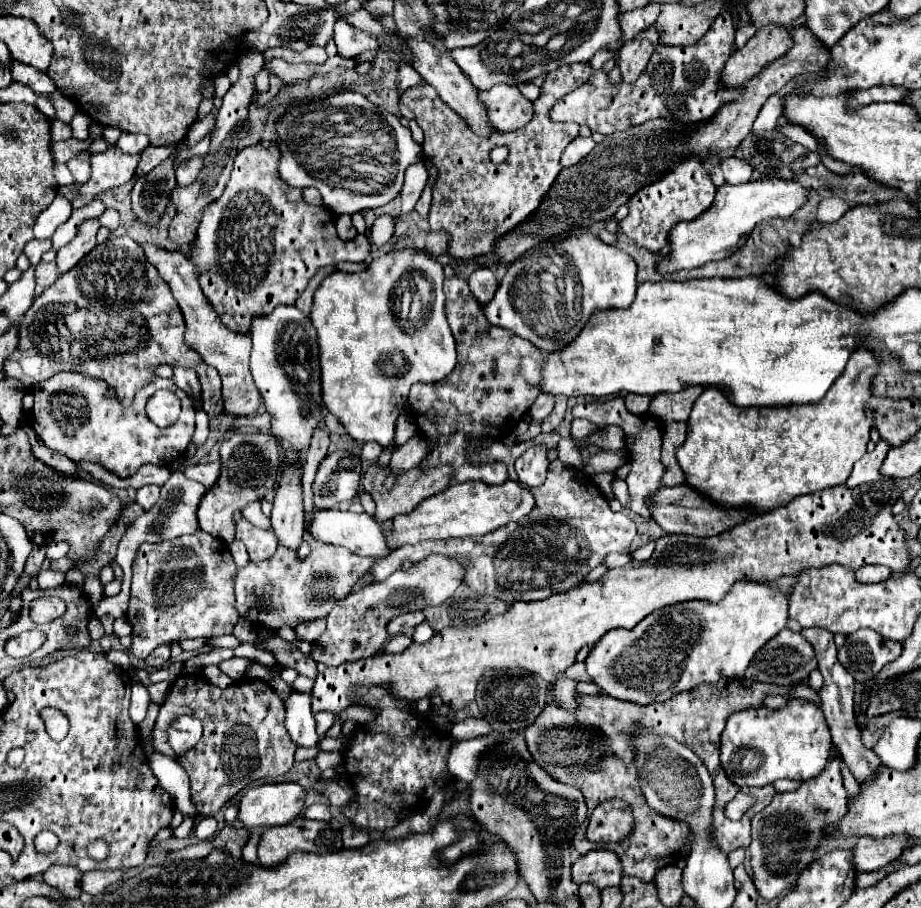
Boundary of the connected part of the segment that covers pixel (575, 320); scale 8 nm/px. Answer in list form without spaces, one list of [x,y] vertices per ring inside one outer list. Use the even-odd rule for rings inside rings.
[[[568,234],[566,238],[558,238],[556,246],[552,246],[550,254],[564,254],[568,264],[574,266],[580,292],[574,302],[562,304],[554,294],[550,302],[546,302],[546,292],[528,284],[528,254],[508,266],[504,280],[494,296],[494,300],[482,306],[484,316],[490,324],[512,330],[514,334],[530,340],[536,348],[552,354],[564,350],[588,324],[590,316],[598,310],[612,310],[612,308],[628,308],[636,294],[636,264],[634,260],[620,248],[604,244],[598,236],[592,234]],[[558,246],[568,246],[564,252]]]

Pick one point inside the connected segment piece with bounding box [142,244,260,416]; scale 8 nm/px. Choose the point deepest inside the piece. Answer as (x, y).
(227, 351)

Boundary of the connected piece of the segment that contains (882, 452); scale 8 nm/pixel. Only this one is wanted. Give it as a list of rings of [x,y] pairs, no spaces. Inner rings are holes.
[[[880,440],[872,452],[868,452],[862,460],[858,460],[858,464],[854,466],[854,470],[850,474],[850,480],[846,482],[846,488],[858,488],[862,484],[880,480],[882,476],[880,476],[878,468],[882,466],[882,460],[886,458],[888,450],[890,450],[890,446],[884,440]]]

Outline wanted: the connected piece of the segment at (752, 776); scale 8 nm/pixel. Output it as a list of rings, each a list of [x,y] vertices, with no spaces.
[[[790,698],[788,704],[778,710],[762,706],[762,708],[740,710],[728,716],[726,728],[720,740],[720,762],[728,778],[740,788],[742,786],[766,786],[766,784],[776,782],[778,778],[810,780],[826,768],[828,758],[830,758],[830,744],[832,744],[830,728],[826,724],[822,710],[814,702],[808,702],[802,698]]]

